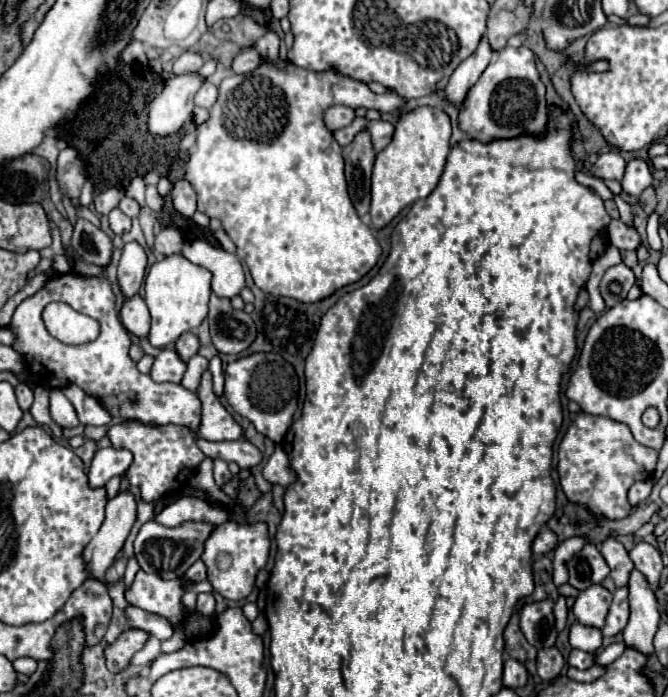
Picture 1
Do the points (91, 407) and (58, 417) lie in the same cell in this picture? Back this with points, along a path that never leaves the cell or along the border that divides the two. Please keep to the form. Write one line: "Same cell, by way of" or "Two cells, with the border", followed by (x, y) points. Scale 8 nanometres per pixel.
Two cells, with the border (62, 389), (63, 394), (69, 399), (69, 402), (71, 402), (73, 408), (75, 408), (77, 418), (79, 419), (80, 423)

